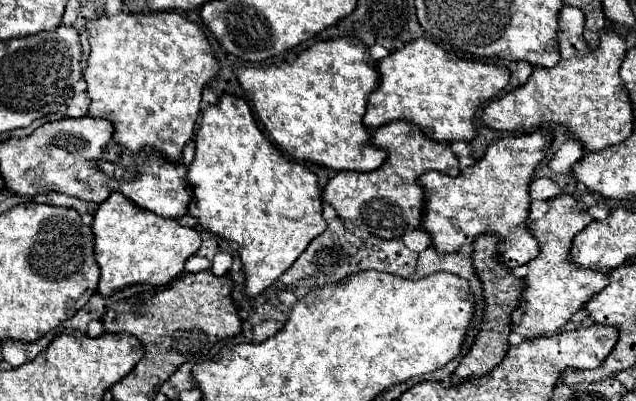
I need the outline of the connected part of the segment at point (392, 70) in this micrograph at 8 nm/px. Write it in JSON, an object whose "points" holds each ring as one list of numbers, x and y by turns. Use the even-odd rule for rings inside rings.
{"points":[[421,37,393,51,377,65,381,73,379,87,369,95,363,123,369,129,387,125,389,121,411,121,419,125,433,141,473,141,475,113,481,103,497,95,509,83,509,69,459,57,445,51,437,43]]}

